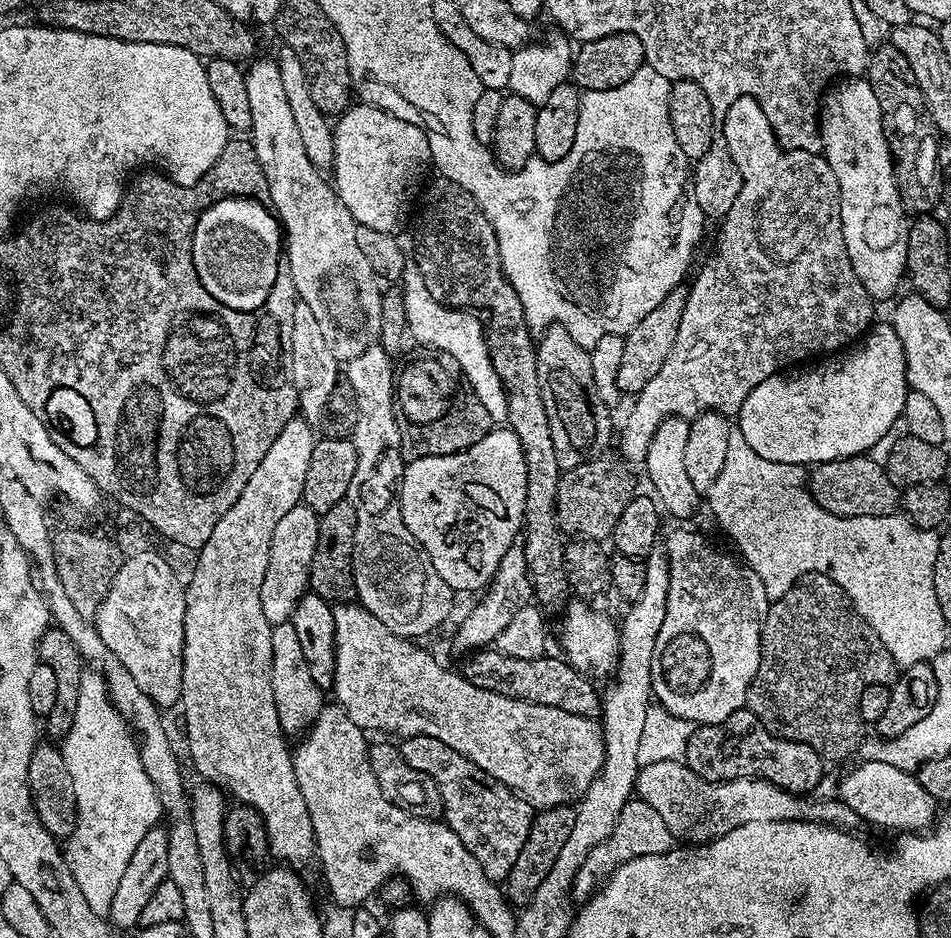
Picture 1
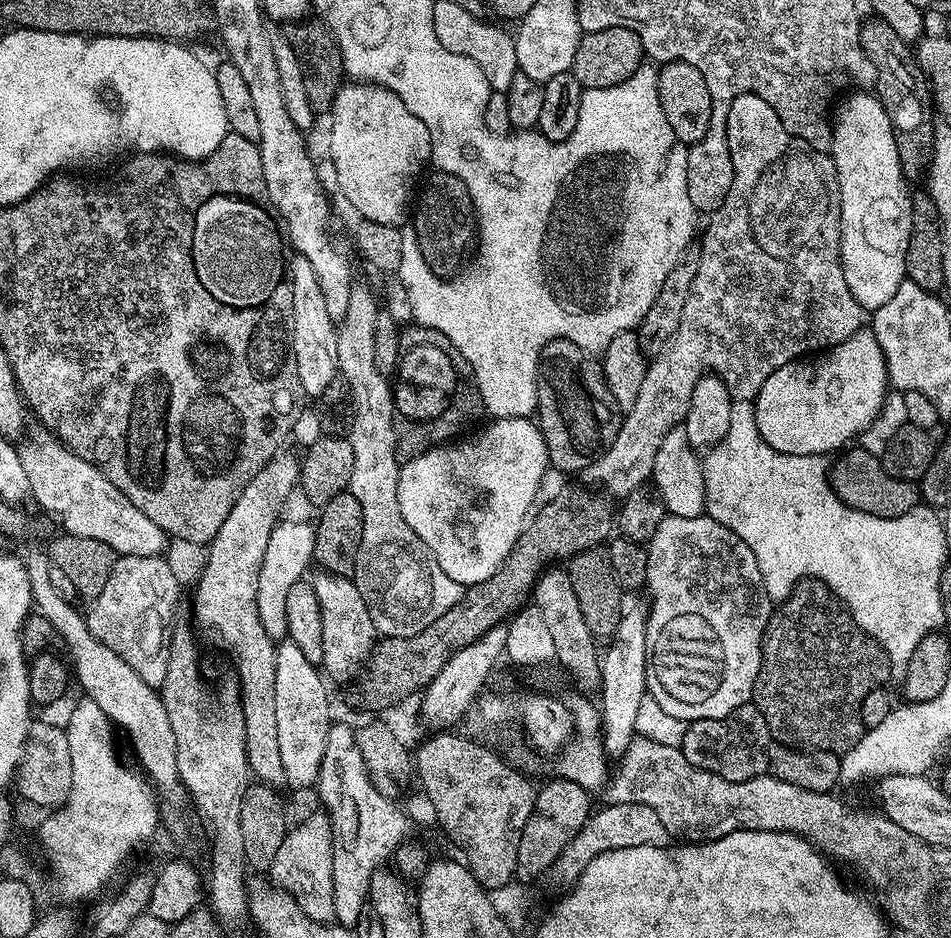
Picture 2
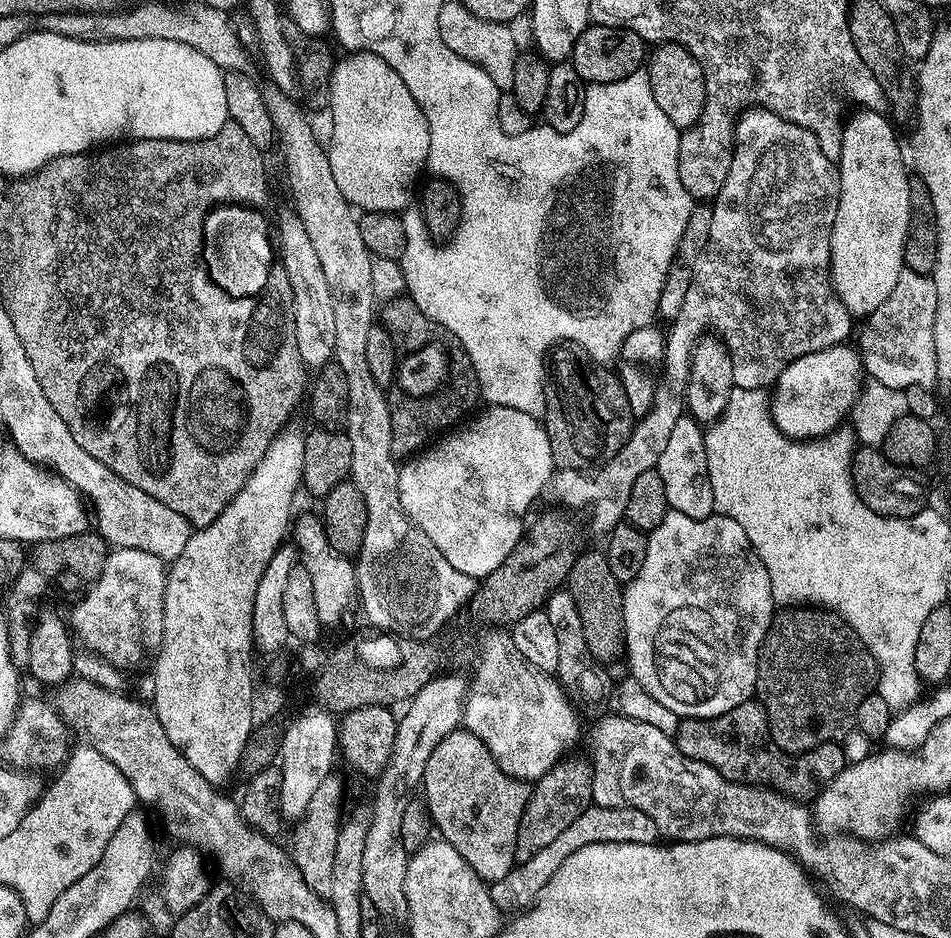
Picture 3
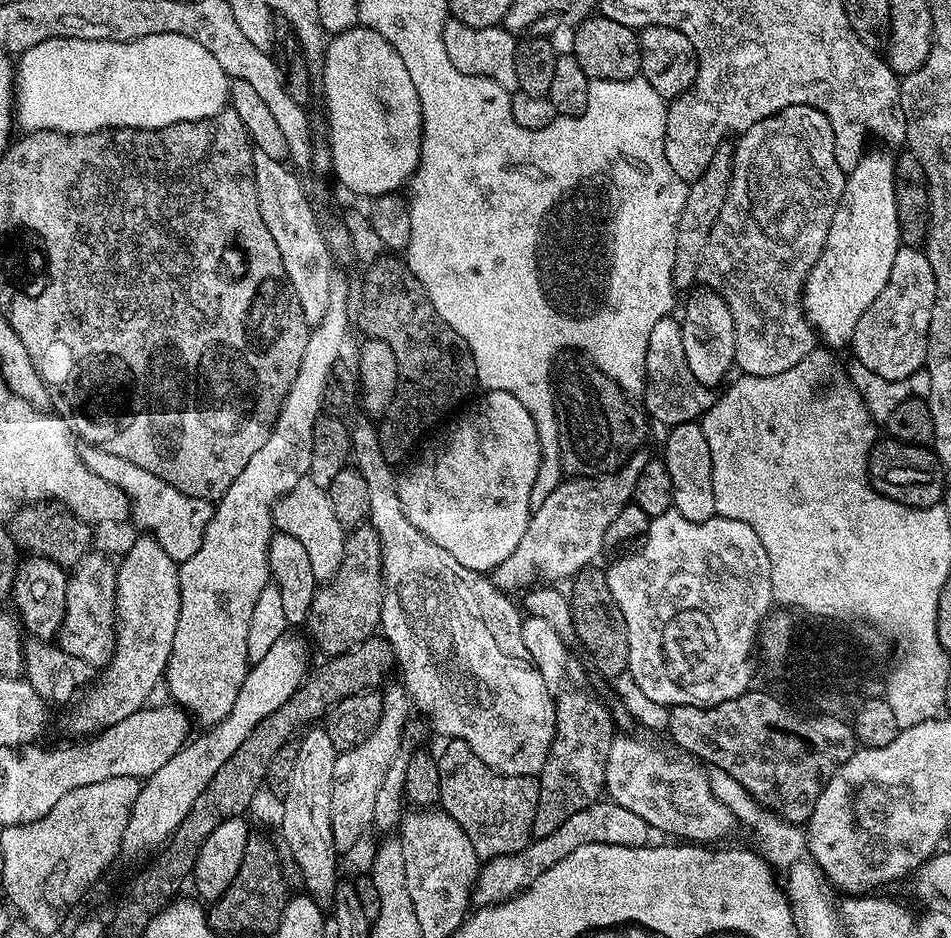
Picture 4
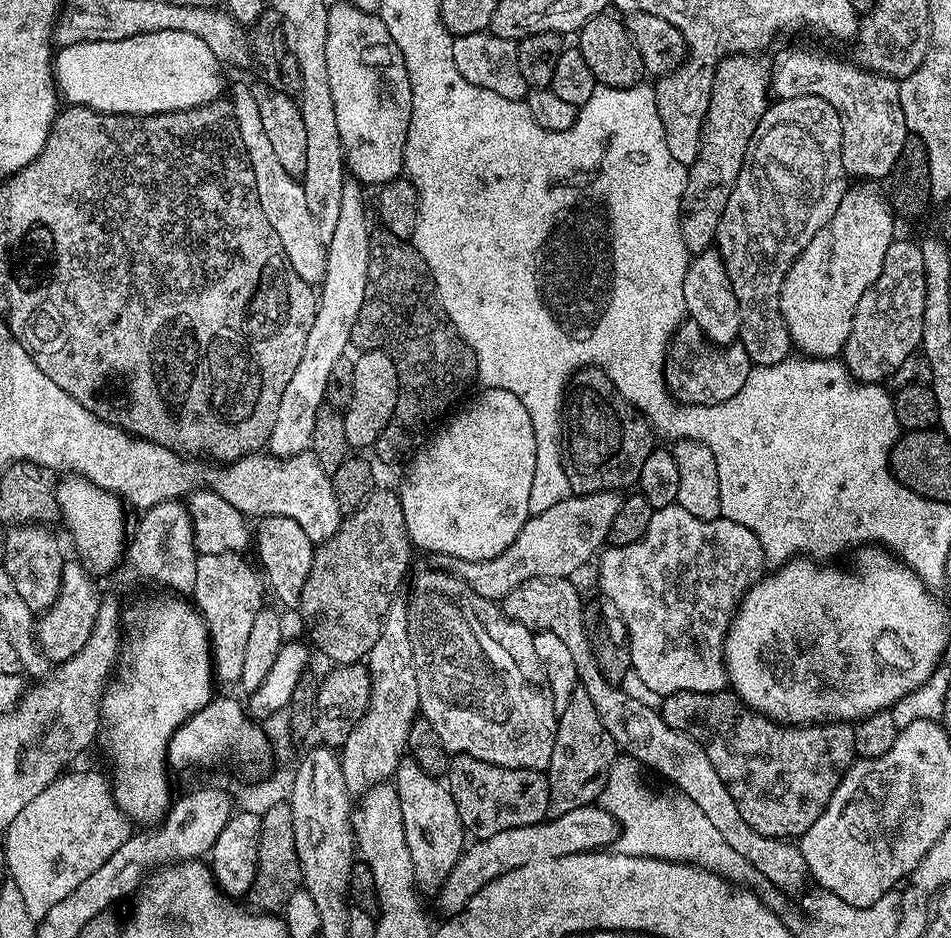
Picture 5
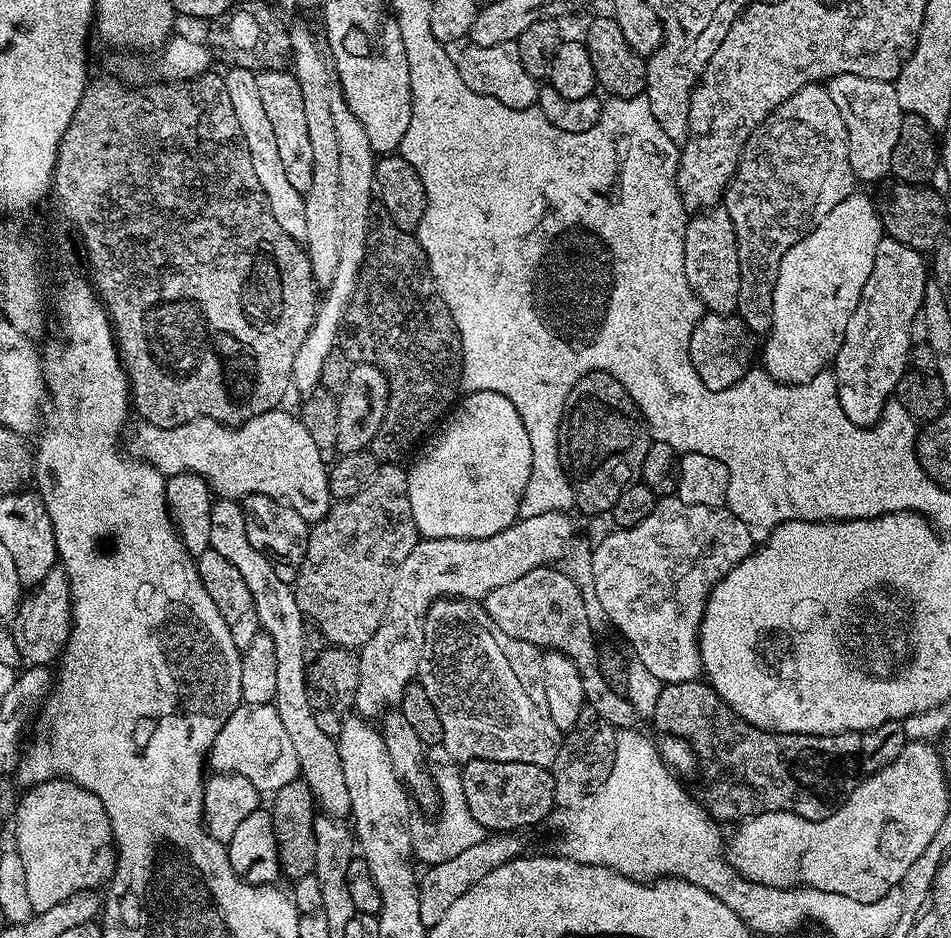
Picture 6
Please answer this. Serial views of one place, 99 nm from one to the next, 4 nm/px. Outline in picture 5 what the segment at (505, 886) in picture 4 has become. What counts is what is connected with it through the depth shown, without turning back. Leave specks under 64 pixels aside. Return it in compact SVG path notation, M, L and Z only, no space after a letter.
M587 804L578 810L570 810L570 814L545 818L539 824L502 830L502 834L490 834L485 840L473 839L458 862L454 862L454 870L450 870L440 891L435 893L436 908L441 917L456 916L468 905L470 898L494 878L518 870L518 866L530 866L530 862L550 862L550 858L566 858L566 854L607 849L615 845L619 834L620 824L614 815L596 804Z

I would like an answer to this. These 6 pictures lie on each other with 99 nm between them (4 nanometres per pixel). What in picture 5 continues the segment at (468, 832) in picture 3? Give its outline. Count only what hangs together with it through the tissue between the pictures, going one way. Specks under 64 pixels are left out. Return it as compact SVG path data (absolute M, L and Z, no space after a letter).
M456 754L448 761L446 783L454 798L454 806L458 806L458 818L462 818L467 835L478 840L490 838L490 834L502 834L502 830L539 824L548 816L548 778L543 771L535 768L503 768L497 764L482 762L470 754Z

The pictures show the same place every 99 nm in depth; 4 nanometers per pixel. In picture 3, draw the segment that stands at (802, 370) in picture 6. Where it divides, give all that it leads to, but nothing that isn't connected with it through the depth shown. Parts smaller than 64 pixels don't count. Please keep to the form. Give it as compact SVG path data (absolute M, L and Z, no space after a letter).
M871 110L853 111L844 121L842 150L838 161L838 214L834 218L834 230L830 234L830 272L833 293L856 318L867 318L871 312L878 310L878 306L882 306L882 302L886 302L886 298L890 298L890 290L894 290L898 274L905 267L904 239L912 217L908 189L910 172L906 167L901 141L900 144L896 141L896 132L891 123L893 121L884 112Z

